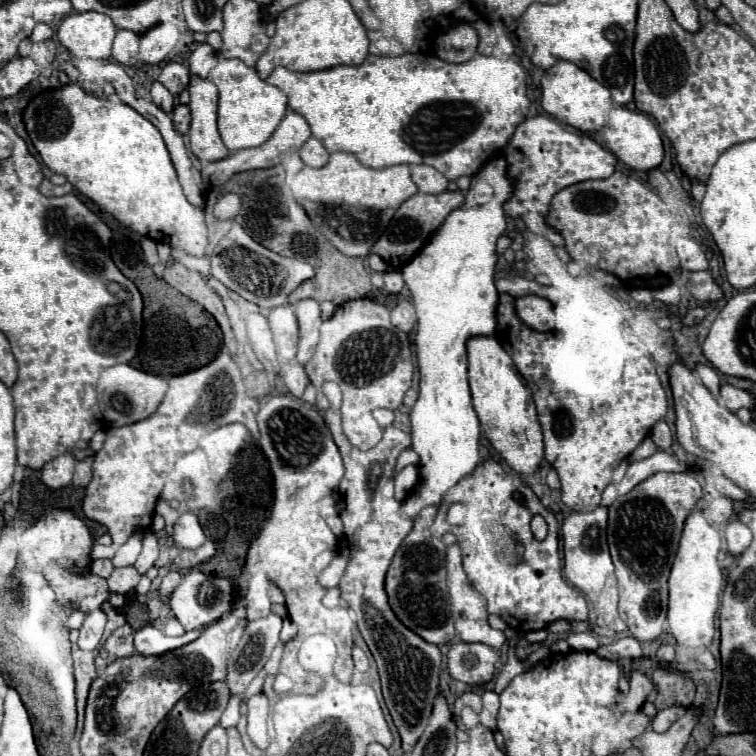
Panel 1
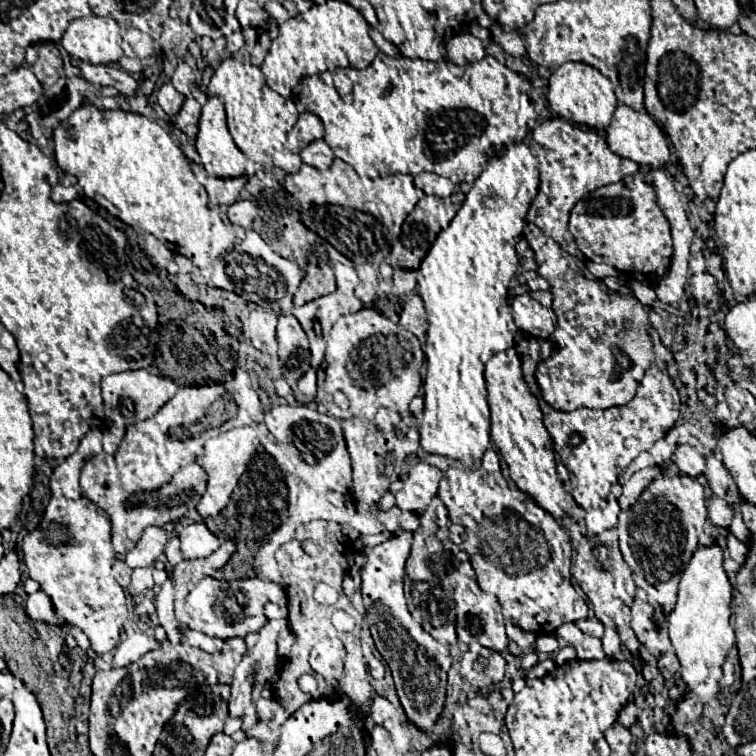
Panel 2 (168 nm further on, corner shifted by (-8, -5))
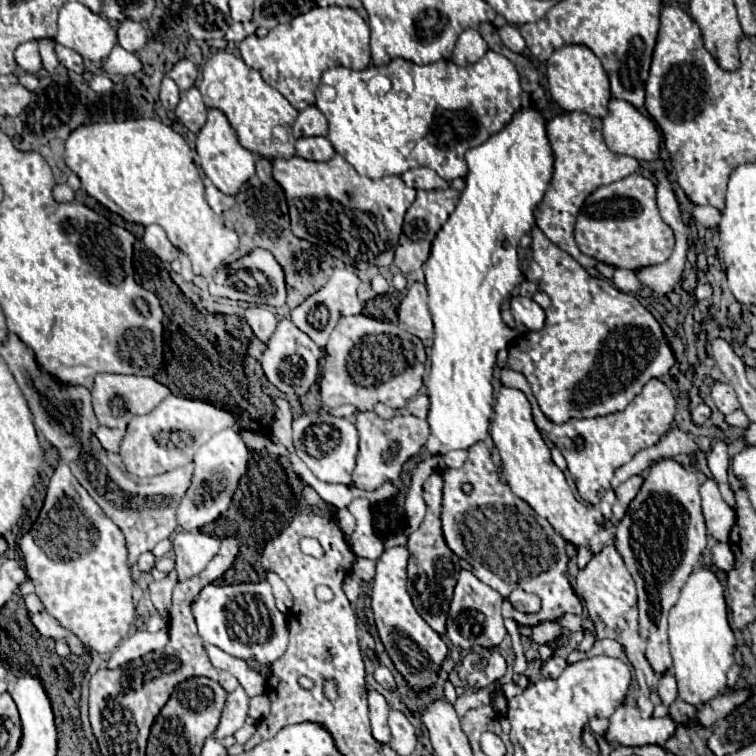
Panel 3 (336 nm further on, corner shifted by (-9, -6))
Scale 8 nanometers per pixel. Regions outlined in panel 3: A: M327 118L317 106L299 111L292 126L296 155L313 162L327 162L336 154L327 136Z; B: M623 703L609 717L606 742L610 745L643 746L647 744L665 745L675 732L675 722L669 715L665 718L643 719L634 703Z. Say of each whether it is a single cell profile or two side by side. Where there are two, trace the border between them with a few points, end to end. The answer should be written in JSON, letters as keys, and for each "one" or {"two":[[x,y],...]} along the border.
{"A":{"two":[[323,137],[321,135],[304,136],[296,139]]},"B":"one"}

